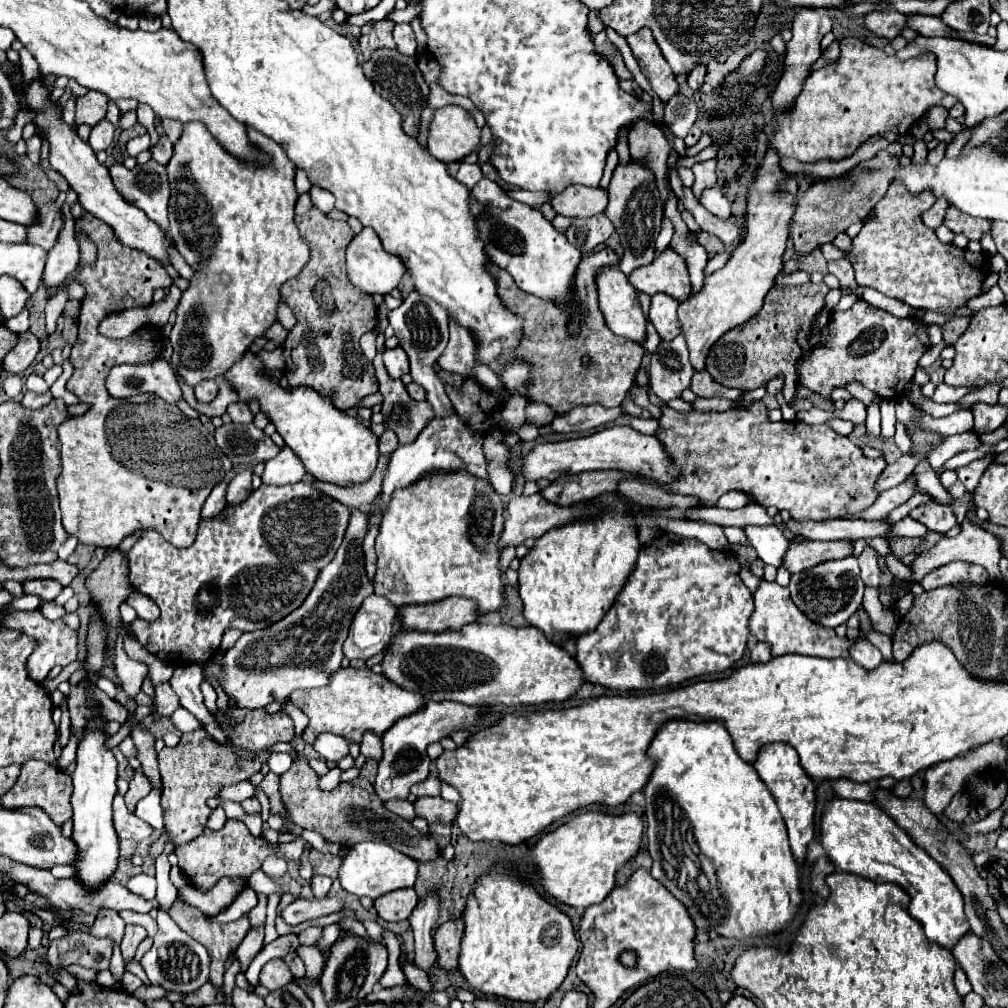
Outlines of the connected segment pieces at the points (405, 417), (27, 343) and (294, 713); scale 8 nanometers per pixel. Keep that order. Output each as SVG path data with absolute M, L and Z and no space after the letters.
M379 333L376 339L377 356L373 360L375 366L375 376L379 380L379 392L383 394L383 408L381 414L385 416L387 428L395 430L399 444L411 444L417 436L419 430L431 420L431 406L427 402L417 402L413 400L403 382L395 382L385 366L383 366L383 350L385 349L385 335Z
M23 332L23 334L19 334L17 346L5 356L3 366L5 366L7 372L21 374L35 360L37 352L39 352L39 338L31 332Z
M287 702L282 710L293 720L295 735L301 736L309 723L308 717L292 702Z

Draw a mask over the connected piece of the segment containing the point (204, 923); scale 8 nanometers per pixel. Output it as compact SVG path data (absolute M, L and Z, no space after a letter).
M177 896L177 900L171 904L169 916L177 922L177 926L179 926L181 930L185 930L191 938L195 938L197 942L201 942L201 944L207 948L207 952L209 952L209 956L211 956L211 980L223 984L225 962L229 962L229 958L235 954L235 948L241 944L241 940L243 940L245 934L249 932L249 928L251 928L249 918L247 918L247 916L241 916L241 918L235 920L235 922L219 924L219 922L215 922L211 916L207 916L207 914L203 914L201 910L195 910L193 906L189 906L181 896Z

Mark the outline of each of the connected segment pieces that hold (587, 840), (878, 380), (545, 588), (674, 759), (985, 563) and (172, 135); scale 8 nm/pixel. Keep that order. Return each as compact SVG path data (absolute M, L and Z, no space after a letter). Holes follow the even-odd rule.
M581 812L545 834L531 850L529 860L539 872L539 884L551 898L573 908L589 908L603 902L615 888L615 872L639 852L641 836L643 822L637 814L611 816L603 812Z
M859 300L857 304L853 304L849 310L845 312L833 312L827 324L827 330L831 332L829 336L821 336L819 344L813 348L813 352L809 352L807 356L803 356L797 362L797 382L799 386L823 396L825 400L831 400L831 390L833 388L843 388L849 382L859 382L865 388L873 390L877 396L881 396L883 400L897 400L901 396L907 396L907 384L911 384L919 358L929 350L929 338L927 338L927 330L925 324L919 318L895 318L893 314L875 308L871 304L867 304L865 300Z
M615 492L601 494L597 502L597 512L583 514L581 518L575 518L575 522L553 528L541 538L537 538L519 566L519 594L525 604L523 614L531 626L543 630L545 636L559 646L563 646L569 636L589 634L599 626L637 564L641 544L637 538L637 524L631 518L629 508Z
M669 722L669 726L659 728L659 734L653 738L649 756L657 762L651 780L643 790L647 800L647 850L653 858L651 876L687 908L697 928L735 940L783 932L803 902L799 868L791 854L785 820L781 818L775 798L757 776L753 764L743 762L743 758L735 754L723 724ZM699 854L711 858L717 874L715 884L707 878L699 878Z
M965 518L961 526L963 526L963 532L961 532L957 538L941 538L933 548L921 552L921 554L913 560L913 564L909 566L909 568L911 568L911 578L909 578L909 580L901 580L901 582L909 584L909 586L915 584L915 582L921 582L925 574L929 574L931 570L935 570L935 568L939 568L939 566L945 566L945 564L949 564L949 562L953 562L953 560L975 562L975 564L983 566L983 568L991 574L991 580L1001 580L999 566L997 566L997 562L999 562L999 558L1001 558L1001 544L999 544L999 540L997 540L993 534L985 532L983 528L971 524L969 518Z
M161 120L161 124L163 124L163 128L165 128L165 134L167 134L167 138L175 144L179 138L181 138L181 132L183 132L183 124L181 122L175 122L175 120Z

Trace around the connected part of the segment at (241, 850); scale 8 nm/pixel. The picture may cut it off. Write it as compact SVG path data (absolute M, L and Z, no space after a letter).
M227 820L227 824L221 830L213 832L213 830L207 828L207 830L203 830L201 836L193 838L187 844L181 844L175 850L175 854L179 858L179 868L183 870L183 874L197 888L203 888L203 886L213 886L223 876L243 876L243 878L249 878L251 872L257 870L269 854L283 856L285 860L293 860L293 858L299 858L305 850L311 850L311 844L307 844L302 837L299 837L291 844L279 846L279 850L273 852L265 840L255 838L251 832L247 832L247 828L245 828L245 824L241 820Z

